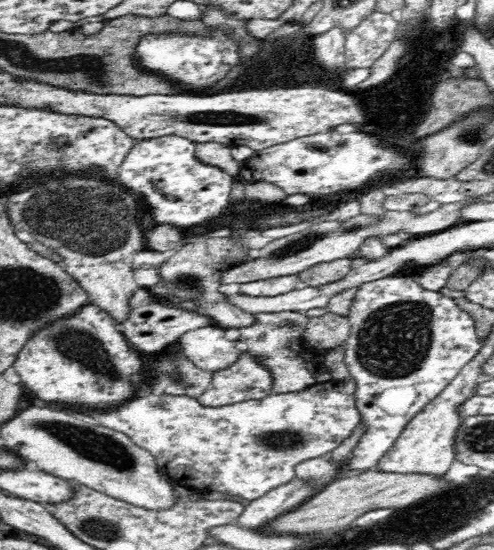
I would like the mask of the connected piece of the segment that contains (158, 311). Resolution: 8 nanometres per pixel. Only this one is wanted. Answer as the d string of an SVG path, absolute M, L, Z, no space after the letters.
M147 301L136 308L132 308L128 319L120 322L118 328L122 331L132 349L137 352L142 351L142 353L158 355L165 351L170 343L177 343L183 333L214 325L214 319L208 314L182 308L170 308L157 303L157 301Z

